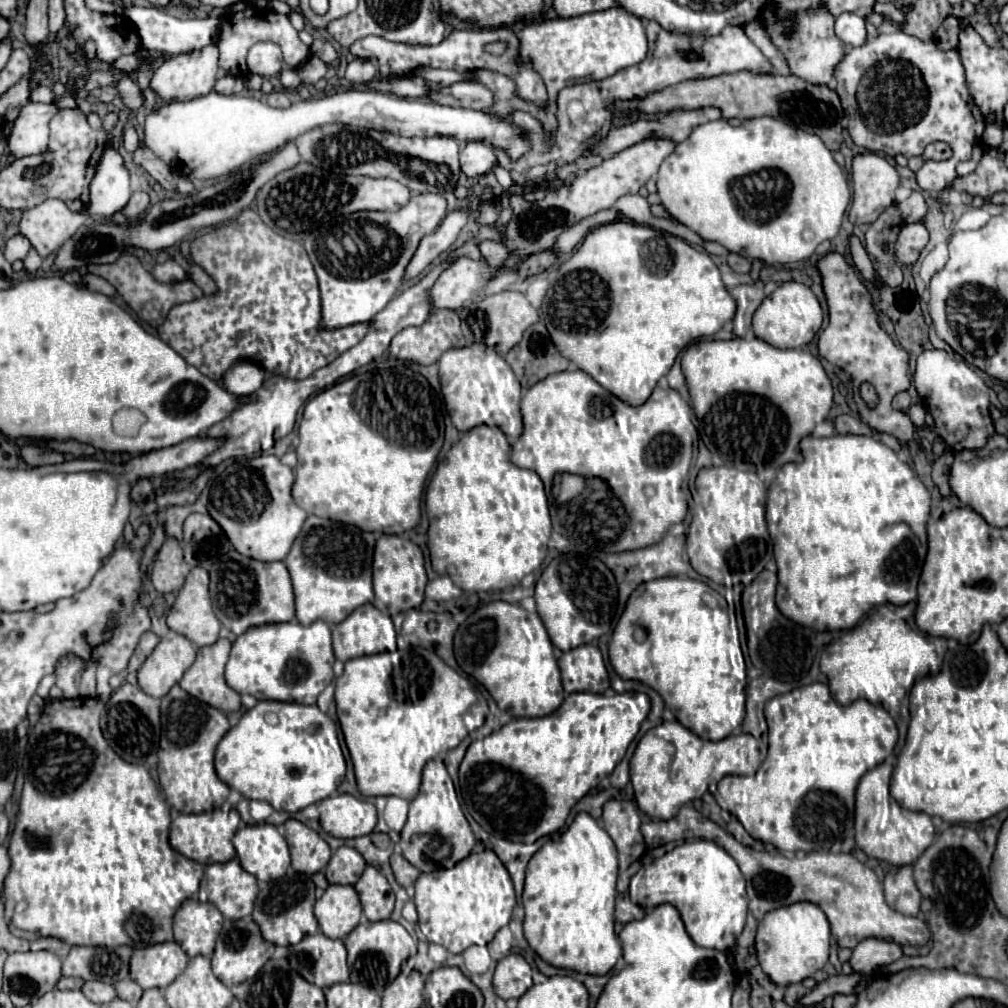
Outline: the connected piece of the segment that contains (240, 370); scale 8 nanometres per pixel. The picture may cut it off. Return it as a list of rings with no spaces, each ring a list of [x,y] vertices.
[[[238,362],[238,366],[230,366],[226,370],[226,378],[222,378],[224,388],[234,396],[254,394],[264,382],[264,370],[256,362]]]

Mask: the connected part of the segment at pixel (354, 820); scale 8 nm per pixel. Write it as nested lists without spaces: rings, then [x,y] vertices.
[[[352,794],[328,796],[318,802],[322,830],[334,838],[366,836],[376,826],[376,806]]]

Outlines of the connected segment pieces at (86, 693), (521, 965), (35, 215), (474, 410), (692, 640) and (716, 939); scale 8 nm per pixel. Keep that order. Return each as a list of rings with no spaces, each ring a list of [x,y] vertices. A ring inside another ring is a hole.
[[[88,662],[82,674],[82,684],[80,684],[80,696],[84,698],[94,698],[96,696],[96,666],[94,662]]]
[[[510,954],[498,960],[494,972],[494,990],[500,998],[520,998],[532,986],[532,968],[520,954]]]
[[[46,200],[22,214],[20,234],[30,240],[42,258],[46,258],[56,252],[66,238],[72,238],[88,216],[86,210],[72,212],[62,200]]]
[[[472,344],[466,348],[452,348],[442,354],[435,363],[438,366],[438,382],[446,410],[452,418],[452,424],[466,432],[474,426],[488,424],[498,426],[506,436],[518,438],[522,434],[522,416],[520,416],[520,382],[516,380],[512,368],[502,356],[486,344]]]
[[[658,578],[640,584],[628,598],[612,640],[610,664],[622,680],[640,680],[654,688],[678,722],[704,740],[722,740],[745,717],[747,668],[737,621],[725,598],[692,578]],[[634,628],[646,628],[646,640],[634,640]]]
[[[688,840],[649,865],[632,877],[628,890],[631,901],[645,909],[672,904],[678,908],[686,932],[698,946],[722,952],[730,950],[746,924],[748,912],[746,882],[734,858],[716,842]]]

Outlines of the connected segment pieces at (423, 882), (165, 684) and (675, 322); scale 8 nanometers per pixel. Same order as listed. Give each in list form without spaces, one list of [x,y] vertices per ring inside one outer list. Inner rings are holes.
[[[492,850],[470,854],[450,870],[420,874],[414,888],[414,904],[422,934],[428,942],[440,944],[452,954],[460,954],[472,944],[486,946],[494,934],[510,922],[516,906],[510,874]]]
[[[180,634],[162,638],[152,654],[138,670],[138,684],[146,694],[162,698],[168,690],[180,682],[182,674],[192,666],[196,658],[194,644]]]
[[[632,222],[594,228],[578,250],[550,272],[548,280],[550,294],[542,304],[540,320],[546,324],[558,352],[630,406],[640,406],[648,400],[656,382],[668,374],[682,348],[696,338],[716,334],[736,312],[736,302],[706,252],[694,250],[678,236]]]

